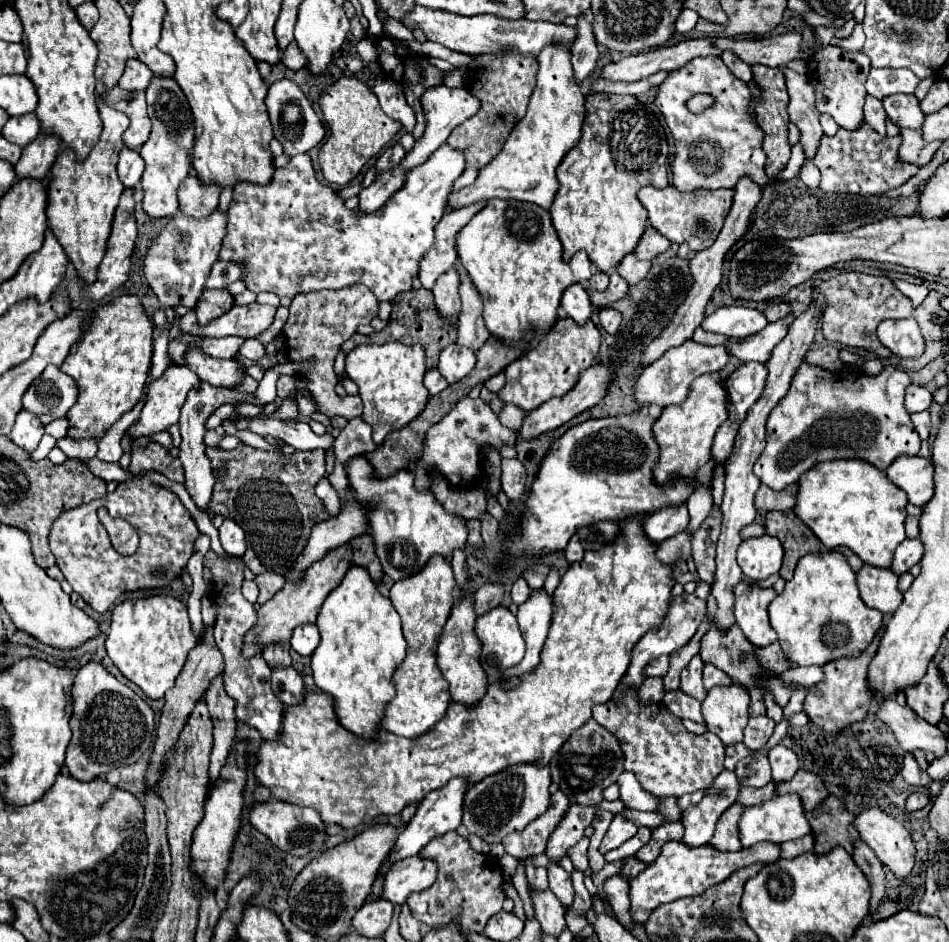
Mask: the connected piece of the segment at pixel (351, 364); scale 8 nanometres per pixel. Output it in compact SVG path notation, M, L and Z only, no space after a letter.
M386 342L382 346L378 344L366 344L366 346L358 346L356 350L352 350L346 356L346 374L352 378L352 382L358 386L358 394L362 398L364 404L364 412L362 412L362 420L366 424L372 426L372 440L380 446L384 442L384 438L394 432L404 428L408 422L412 422L428 404L430 394L424 388L424 372L426 372L426 364L424 364L424 348L422 346L404 346L402 342Z

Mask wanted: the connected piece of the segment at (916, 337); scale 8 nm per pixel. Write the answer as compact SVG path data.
M884 320L878 326L880 342L898 356L920 356L924 340L920 328L912 320Z

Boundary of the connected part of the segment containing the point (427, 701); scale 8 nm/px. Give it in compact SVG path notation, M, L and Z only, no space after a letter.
M436 554L436 558L432 558L432 562L424 566L424 570L420 570L420 574L404 578L390 588L390 602L402 618L402 632L408 642L406 660L394 674L396 696L388 704L386 716L382 720L382 728L396 736L418 738L420 734L426 734L448 710L448 682L436 666L436 648L440 632L454 604L456 586L458 584L454 580L450 562Z

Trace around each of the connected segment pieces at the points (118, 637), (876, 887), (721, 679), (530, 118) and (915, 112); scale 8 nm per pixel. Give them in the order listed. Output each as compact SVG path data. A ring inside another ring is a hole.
M150 596L142 600L124 600L114 608L110 632L106 636L106 652L130 682L148 698L158 700L174 686L188 652L202 640L202 634L194 634L192 630L184 602L172 596Z
M856 840L854 844L854 852L852 852L854 862L862 868L862 872L866 874L870 886L872 886L872 912L876 910L876 906L880 904L882 896L884 896L884 870L882 870L882 862L876 858L876 854L872 852L870 846L866 846L864 840Z
M706 664L704 666L702 680L704 680L704 688L706 690L710 690L714 686L730 686L732 684L732 678L724 670L720 670L720 668L712 666L712 664Z
M546 46L544 54L538 60L536 88L528 106L526 118L512 130L502 152L478 172L472 186L456 190L448 196L446 214L464 206L470 206L478 200L490 198L512 198L522 202L532 202L542 208L550 208L560 182L556 178L556 168L562 162L564 154L576 146L580 140L582 122L586 118L584 96L580 86L574 80L574 70L570 62L570 50L564 46Z
M892 94L882 100L888 118L898 126L898 128L912 128L920 130L924 122L924 114L920 110L920 102L912 94Z

